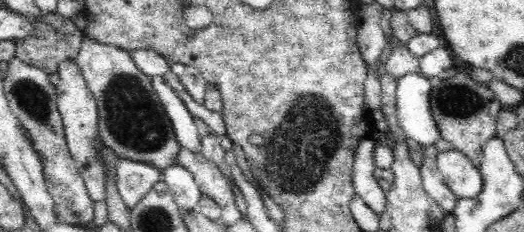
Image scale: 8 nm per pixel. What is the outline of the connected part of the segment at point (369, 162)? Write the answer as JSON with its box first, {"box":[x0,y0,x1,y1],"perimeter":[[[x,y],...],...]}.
{"box":[353,138,385,215],"perimeter":[[[372,138],[362,139],[356,148],[353,162],[353,185],[356,199],[364,201],[378,215],[385,211],[385,192],[376,180],[374,165],[374,143]]]}

